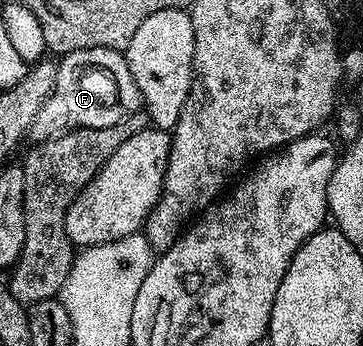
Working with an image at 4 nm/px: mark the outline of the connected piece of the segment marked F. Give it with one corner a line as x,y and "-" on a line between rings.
88,47
65,54
57,62
58,74
52,95
40,107
28,137
31,142
47,141
73,129
103,129
120,123
143,108
142,96
132,79
125,52
108,47

